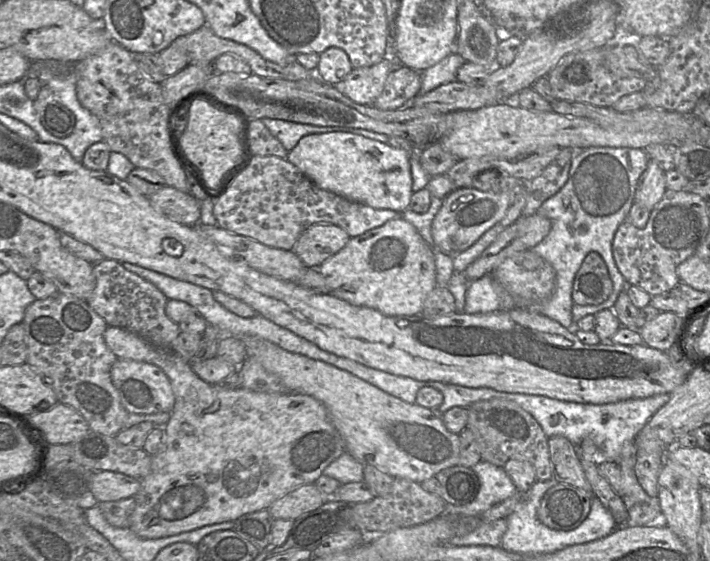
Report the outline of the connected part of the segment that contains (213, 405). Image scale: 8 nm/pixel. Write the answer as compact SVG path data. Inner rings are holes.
M107 326L103 334L104 341L117 359L146 362L159 367L168 377L175 403L169 421L164 426L156 426L165 431L163 449L151 457L150 473L140 480L140 489L134 496L135 507L130 516L129 529L143 539L158 539L189 532L207 525L233 522L242 515L268 509L270 505L289 491L304 485L314 483L323 470L335 459L346 452L345 442L332 423L325 406L309 395L299 393L261 393L244 388L225 390L216 385L206 383L191 369L190 364L175 351L157 348L138 335L119 327Z

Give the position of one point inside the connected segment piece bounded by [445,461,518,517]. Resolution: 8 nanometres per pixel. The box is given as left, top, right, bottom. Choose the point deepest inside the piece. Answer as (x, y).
(496, 486)

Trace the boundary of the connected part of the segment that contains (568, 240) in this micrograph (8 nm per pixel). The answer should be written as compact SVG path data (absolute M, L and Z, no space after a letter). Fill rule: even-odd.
M591 147L578 154L571 163L565 185L548 198L537 210L537 214L548 218L552 227L548 235L532 251L551 264L556 281L552 296L541 303L532 303L512 296L492 276L486 274L470 281L466 291L464 312L467 314L488 313L515 308L527 309L545 315L574 333L579 329L577 322L588 314L612 308L627 282L619 271L612 250L615 233L627 219L634 203L638 180L647 167L649 156L645 149L632 147ZM590 252L597 252L603 258L613 291L606 301L598 305L573 303L572 289L575 275Z

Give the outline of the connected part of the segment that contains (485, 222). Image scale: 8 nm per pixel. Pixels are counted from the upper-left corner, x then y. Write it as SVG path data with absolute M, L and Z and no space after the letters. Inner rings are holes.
M473 187L452 191L443 202L432 223L435 245L450 255L458 254L472 246L486 231L500 223L513 198L513 192L495 193Z

